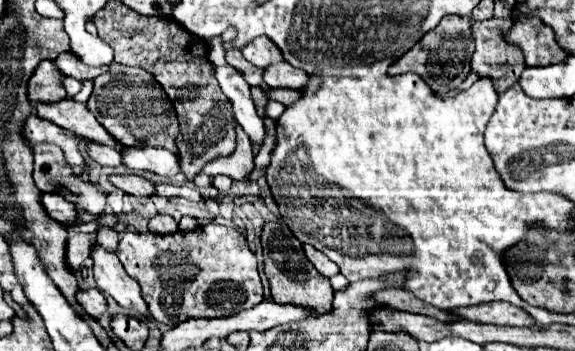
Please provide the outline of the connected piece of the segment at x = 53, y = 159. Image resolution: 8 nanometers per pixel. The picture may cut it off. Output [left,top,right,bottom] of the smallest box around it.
[32,144,106,216]

